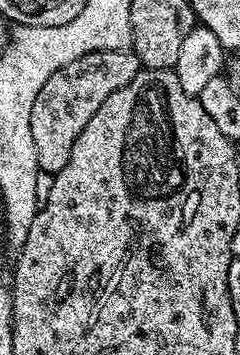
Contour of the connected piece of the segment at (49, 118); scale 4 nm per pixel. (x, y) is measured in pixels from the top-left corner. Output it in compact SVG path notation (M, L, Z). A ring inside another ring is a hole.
M92 51L88 55L80 55L80 59L72 59L68 67L60 67L44 87L40 87L40 95L36 95L36 104L32 107L32 143L36 143L36 163L43 174L53 175L64 171L68 158L72 156L72 143L80 139L80 131L88 127L88 119L100 111L104 99L112 95L112 91L120 91L120 87L128 87L132 79L136 79L139 71L138 56L133 51Z

